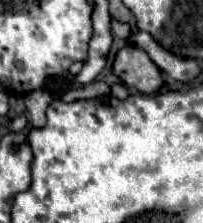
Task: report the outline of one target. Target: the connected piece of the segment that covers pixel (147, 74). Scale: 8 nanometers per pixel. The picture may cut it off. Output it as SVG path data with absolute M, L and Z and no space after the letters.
M132 44L118 50L112 70L120 82L136 88L142 94L152 94L162 86L162 74L156 64L148 60L148 54L142 48L136 48Z

